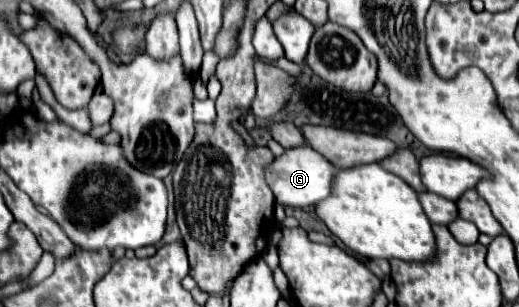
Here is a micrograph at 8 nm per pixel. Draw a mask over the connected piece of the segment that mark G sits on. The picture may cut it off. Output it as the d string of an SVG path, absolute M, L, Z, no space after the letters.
M298 145L296 149L286 149L280 157L264 167L264 179L272 189L276 203L288 207L310 207L330 195L330 183L334 177L334 167L326 157L316 153L310 145Z

